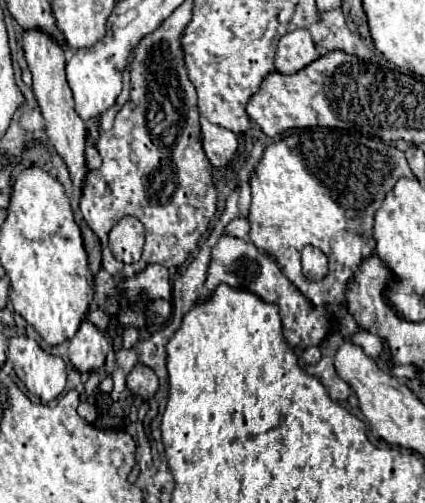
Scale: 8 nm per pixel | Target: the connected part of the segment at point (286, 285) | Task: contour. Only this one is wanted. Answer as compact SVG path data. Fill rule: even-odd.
M224 235L216 243L216 247L212 251L208 279L206 279L208 291L214 291L218 287L218 283L228 283L230 287L236 287L236 289L248 289L248 291L256 293L260 299L264 299L266 303L276 303L282 313L284 337L290 347L306 349L310 345L320 345L322 339L328 335L330 321L326 319L324 311L312 309L310 301L306 297L302 297L302 293L298 293L298 289L288 281L288 277L278 269L278 265L270 257L260 253L256 249L256 245L252 245L244 239Z

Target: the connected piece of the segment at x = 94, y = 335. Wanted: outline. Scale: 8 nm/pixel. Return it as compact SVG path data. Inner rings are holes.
M88 319L82 321L78 333L70 341L70 361L80 373L90 373L96 371L98 367L104 365L106 353L108 353L108 339L104 333L90 323Z

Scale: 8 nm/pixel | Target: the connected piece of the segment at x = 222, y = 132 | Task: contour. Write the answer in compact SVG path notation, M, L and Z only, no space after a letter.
M200 117L200 133L202 133L202 147L208 161L214 167L224 167L238 149L236 135L218 125L210 125L206 117Z

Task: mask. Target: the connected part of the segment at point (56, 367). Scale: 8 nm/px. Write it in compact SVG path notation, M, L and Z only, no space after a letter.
M26 335L12 337L8 345L8 359L14 363L14 373L30 393L48 403L64 391L66 363L62 357L46 353Z

